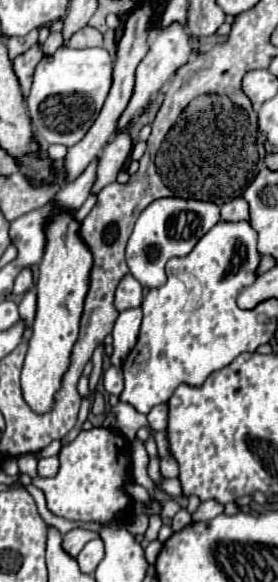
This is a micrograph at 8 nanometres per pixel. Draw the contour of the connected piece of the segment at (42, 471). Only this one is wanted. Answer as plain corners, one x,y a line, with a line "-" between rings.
47,457
47,459
39,459
39,477
55,477
59,471
59,459
57,457

